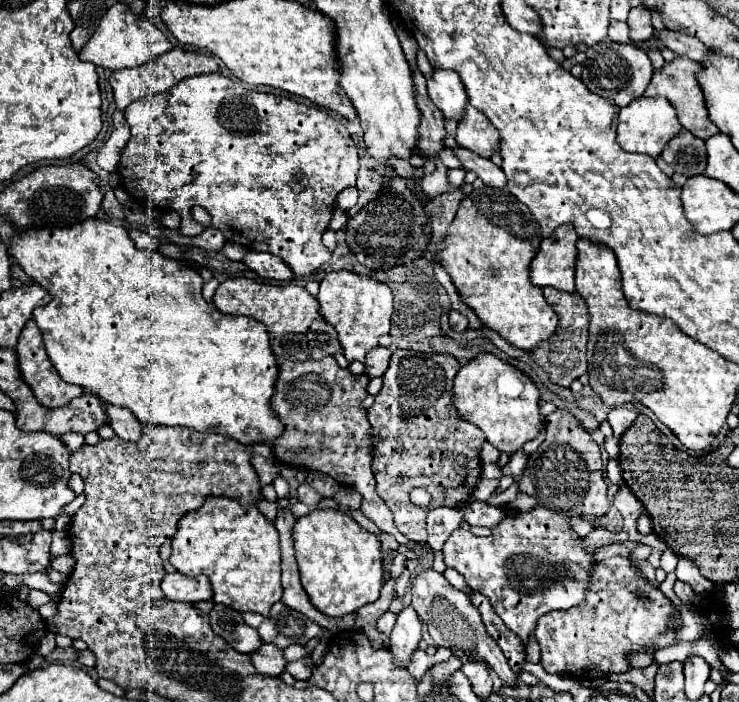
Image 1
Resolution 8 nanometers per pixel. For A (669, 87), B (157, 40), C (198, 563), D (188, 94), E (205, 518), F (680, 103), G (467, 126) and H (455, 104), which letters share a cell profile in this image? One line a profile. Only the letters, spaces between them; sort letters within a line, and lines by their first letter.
A F
B
C E
D
G
H

